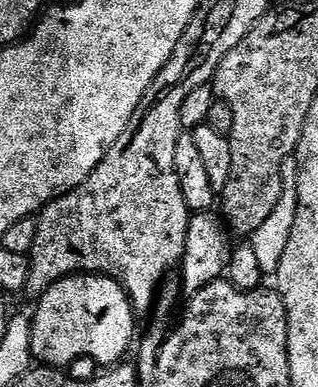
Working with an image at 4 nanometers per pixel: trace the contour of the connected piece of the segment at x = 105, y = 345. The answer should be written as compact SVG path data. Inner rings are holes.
M79 273L69 275L53 283L41 299L37 300L34 313L32 312L33 323L31 325L31 353L39 364L55 369L69 368L69 363L74 363L83 355L86 359L95 359L102 365L114 365L125 360L126 350L135 342L134 322L136 316L134 307L130 303L130 296L126 294L123 287L107 275L92 275Z

